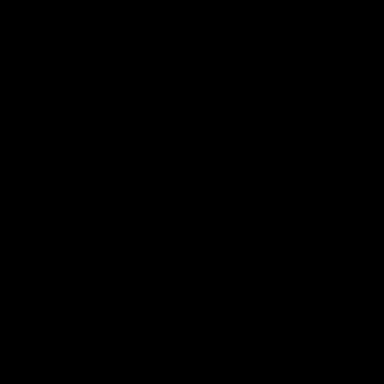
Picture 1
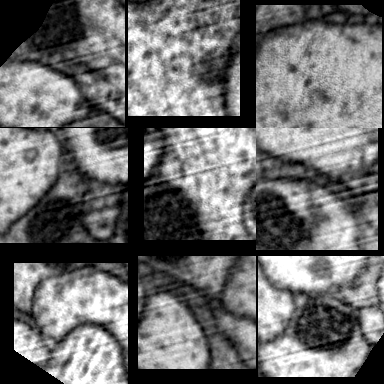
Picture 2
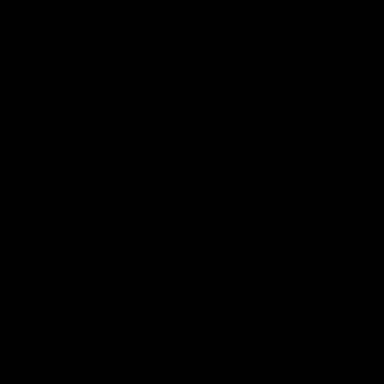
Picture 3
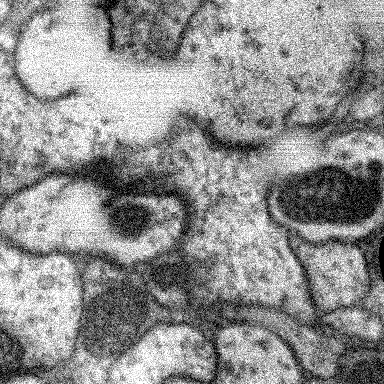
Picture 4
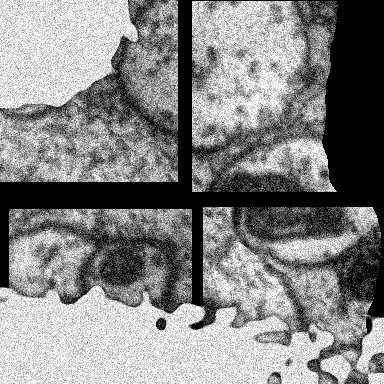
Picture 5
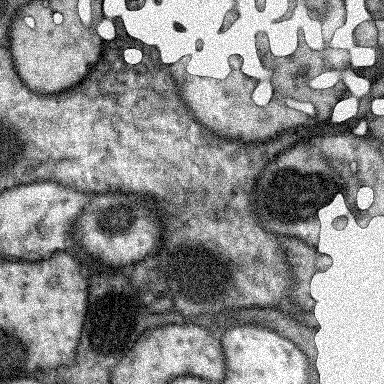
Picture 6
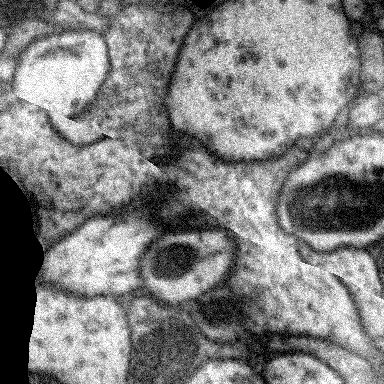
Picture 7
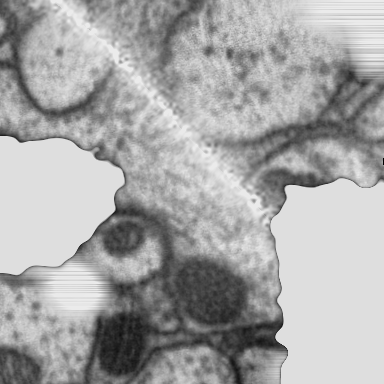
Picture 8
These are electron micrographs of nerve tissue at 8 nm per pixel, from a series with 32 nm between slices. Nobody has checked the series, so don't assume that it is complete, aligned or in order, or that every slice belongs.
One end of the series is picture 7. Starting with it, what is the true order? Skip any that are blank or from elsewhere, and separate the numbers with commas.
7, 4, 5, 6, 8, 2

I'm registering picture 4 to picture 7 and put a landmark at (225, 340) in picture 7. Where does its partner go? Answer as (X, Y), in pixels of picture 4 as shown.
(177, 304)

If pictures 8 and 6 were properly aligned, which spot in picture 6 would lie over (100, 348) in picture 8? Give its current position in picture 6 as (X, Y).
(89, 328)

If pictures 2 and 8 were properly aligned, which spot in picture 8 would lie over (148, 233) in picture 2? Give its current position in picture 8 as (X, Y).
(195, 310)

